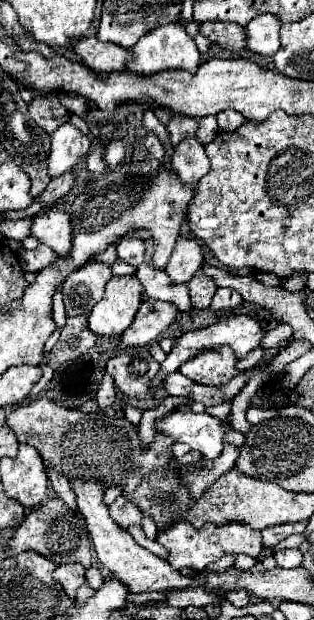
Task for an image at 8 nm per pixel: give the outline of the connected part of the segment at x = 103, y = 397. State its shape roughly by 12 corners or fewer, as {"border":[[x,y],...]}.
{"border":[[104,374],[96,392],[100,410],[114,404],[114,380]]}

